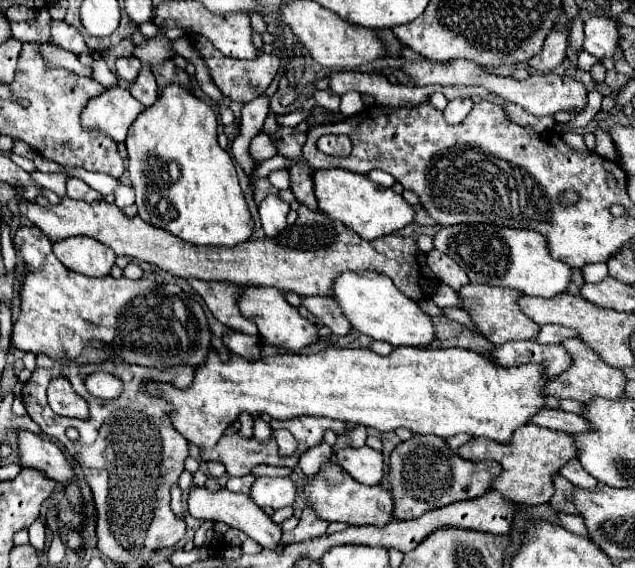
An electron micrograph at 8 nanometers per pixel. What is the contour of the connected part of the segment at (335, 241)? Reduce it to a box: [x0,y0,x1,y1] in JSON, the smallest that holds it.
[16,189,438,301]

